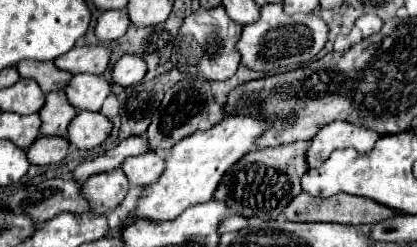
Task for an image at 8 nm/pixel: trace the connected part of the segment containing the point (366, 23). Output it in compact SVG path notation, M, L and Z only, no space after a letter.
M361 16L357 20L357 28L363 32L365 38L375 34L377 30L381 30L381 26L383 26L383 20L379 16Z

